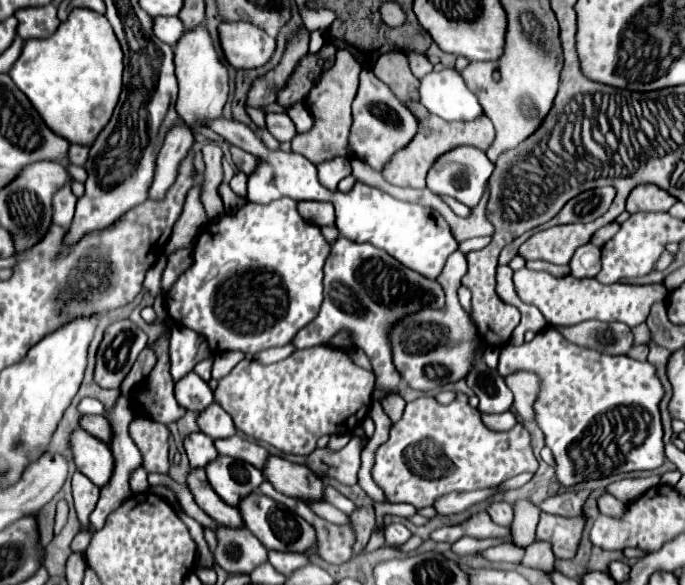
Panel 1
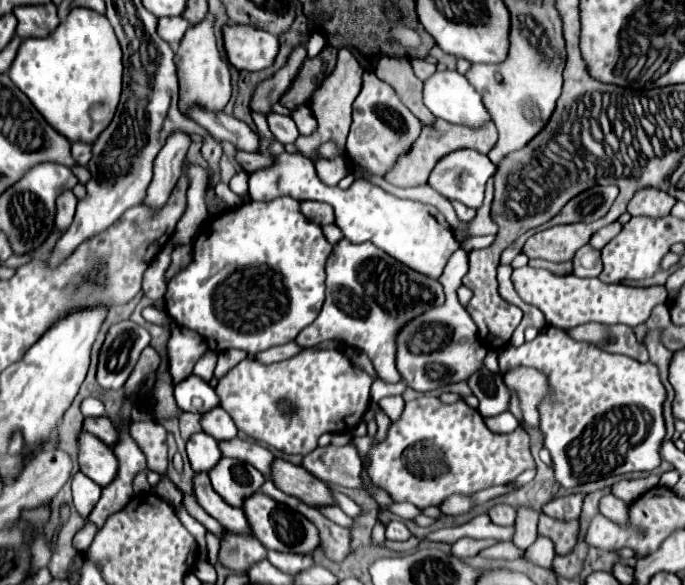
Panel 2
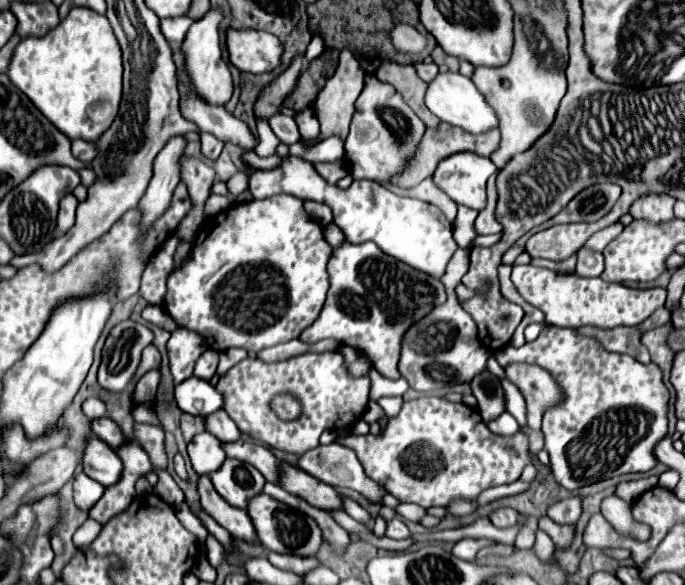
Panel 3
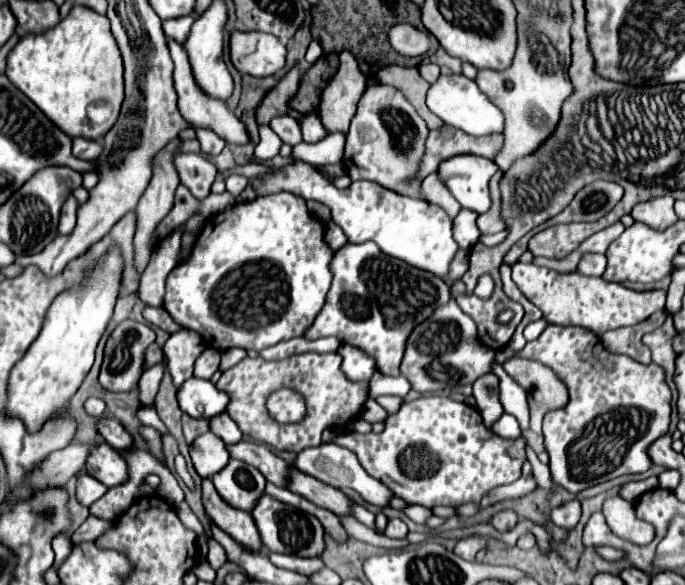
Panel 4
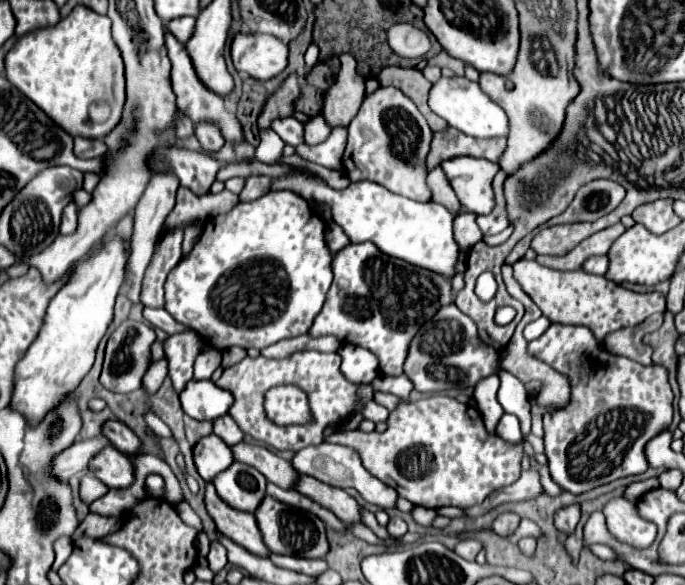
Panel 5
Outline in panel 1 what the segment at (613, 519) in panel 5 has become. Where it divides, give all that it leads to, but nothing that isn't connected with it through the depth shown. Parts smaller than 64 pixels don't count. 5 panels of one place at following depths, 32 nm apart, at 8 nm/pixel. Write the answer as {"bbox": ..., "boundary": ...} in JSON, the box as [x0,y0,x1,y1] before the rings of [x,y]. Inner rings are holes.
{"bbox":[598,494,626,518],"boundary":[[[602,494],[598,498],[598,510],[601,514],[620,518],[626,510],[626,504],[622,504],[618,498],[614,498],[610,494]]]}

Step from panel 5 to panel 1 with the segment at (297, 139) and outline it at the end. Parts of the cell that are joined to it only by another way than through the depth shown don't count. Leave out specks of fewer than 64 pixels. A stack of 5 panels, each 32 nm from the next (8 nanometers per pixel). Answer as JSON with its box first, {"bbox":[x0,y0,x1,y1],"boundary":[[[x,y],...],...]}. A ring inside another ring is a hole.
{"bbox":[266,114,296,142],"boundary":[[[266,114],[266,126],[278,142],[292,142],[296,136],[296,126],[288,114]]]}

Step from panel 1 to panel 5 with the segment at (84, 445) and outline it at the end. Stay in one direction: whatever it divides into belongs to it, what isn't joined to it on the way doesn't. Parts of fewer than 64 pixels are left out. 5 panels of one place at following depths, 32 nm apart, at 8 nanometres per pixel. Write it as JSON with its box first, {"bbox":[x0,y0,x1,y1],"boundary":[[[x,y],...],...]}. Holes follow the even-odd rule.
{"bbox":[90,446,136,488],"boundary":[[[108,446],[96,454],[90,462],[90,470],[108,488],[128,488],[136,480],[132,460],[126,454],[118,452],[114,446]]]}

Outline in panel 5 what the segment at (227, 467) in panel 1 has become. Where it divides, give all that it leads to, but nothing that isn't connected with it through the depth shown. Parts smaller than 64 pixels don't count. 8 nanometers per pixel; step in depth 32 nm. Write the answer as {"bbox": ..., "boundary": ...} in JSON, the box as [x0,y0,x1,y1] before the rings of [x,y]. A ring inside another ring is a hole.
{"bbox":[214,462,266,512],"boundary":[[[234,462],[226,472],[214,478],[218,496],[240,512],[256,512],[266,496],[266,478],[252,466]]]}

